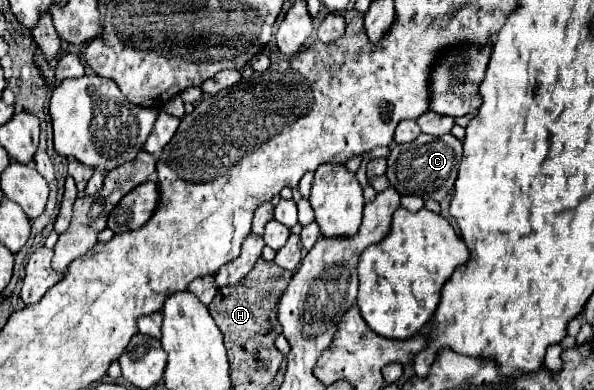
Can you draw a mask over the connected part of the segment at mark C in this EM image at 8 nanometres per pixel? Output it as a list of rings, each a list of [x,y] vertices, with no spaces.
[[[420,134],[416,140],[408,144],[392,146],[390,156],[388,156],[386,176],[392,188],[396,188],[402,196],[416,194],[416,196],[422,196],[424,200],[434,198],[440,202],[454,188],[454,180],[460,168],[460,158],[462,158],[462,142],[454,138],[452,134],[444,134],[438,138]]]

